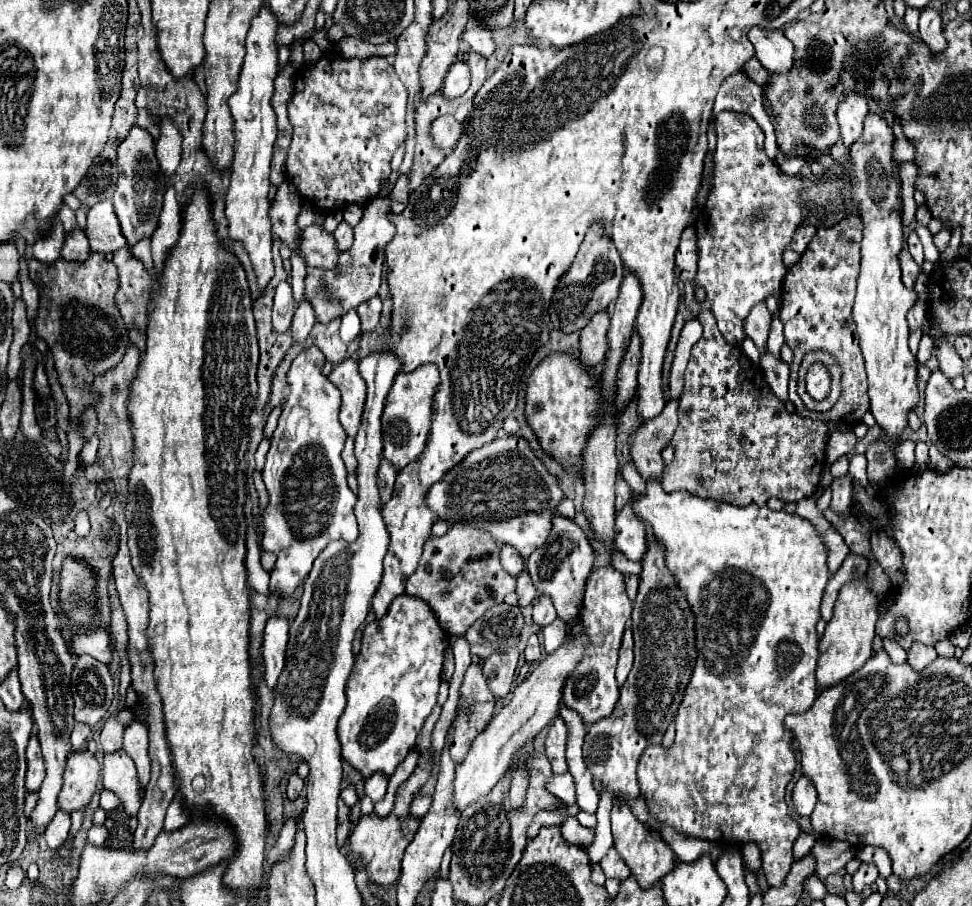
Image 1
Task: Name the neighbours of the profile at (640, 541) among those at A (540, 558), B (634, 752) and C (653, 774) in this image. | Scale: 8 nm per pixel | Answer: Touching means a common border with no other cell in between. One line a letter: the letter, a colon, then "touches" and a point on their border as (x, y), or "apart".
A: apart
B: touches (646, 549)
C: touches (639, 518)

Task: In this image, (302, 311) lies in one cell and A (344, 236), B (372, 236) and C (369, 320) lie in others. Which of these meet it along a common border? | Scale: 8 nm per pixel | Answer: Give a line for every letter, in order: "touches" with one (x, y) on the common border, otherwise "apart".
A: apart
B: touches (312, 308)
C: apart

